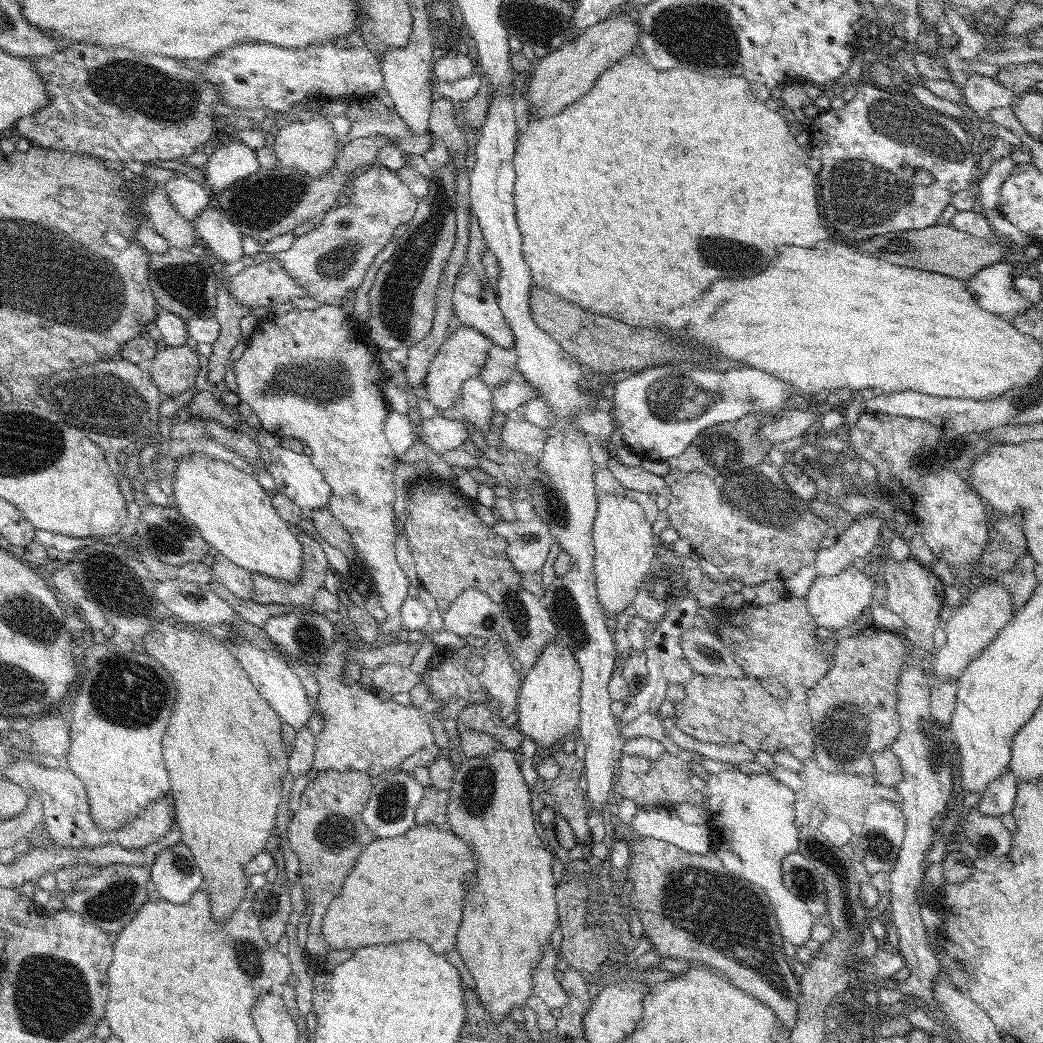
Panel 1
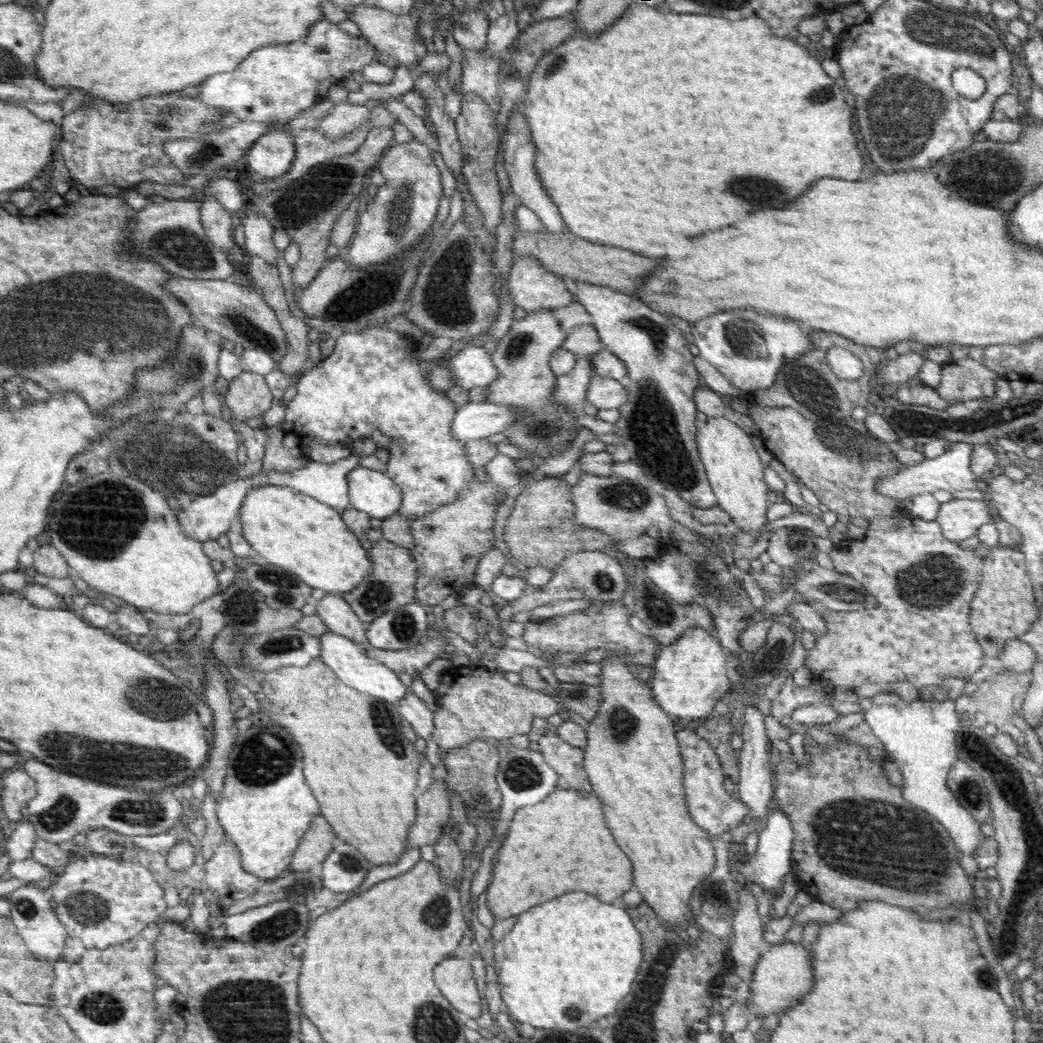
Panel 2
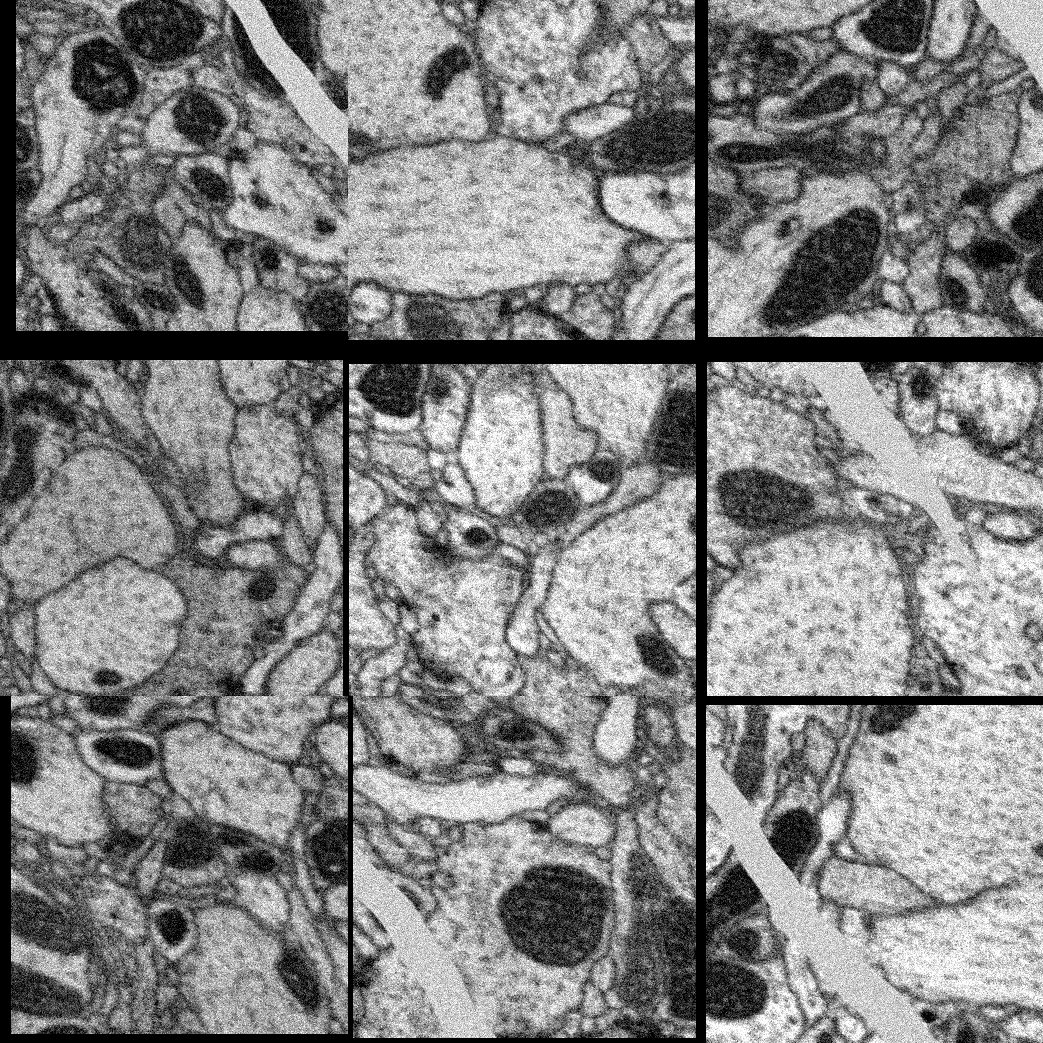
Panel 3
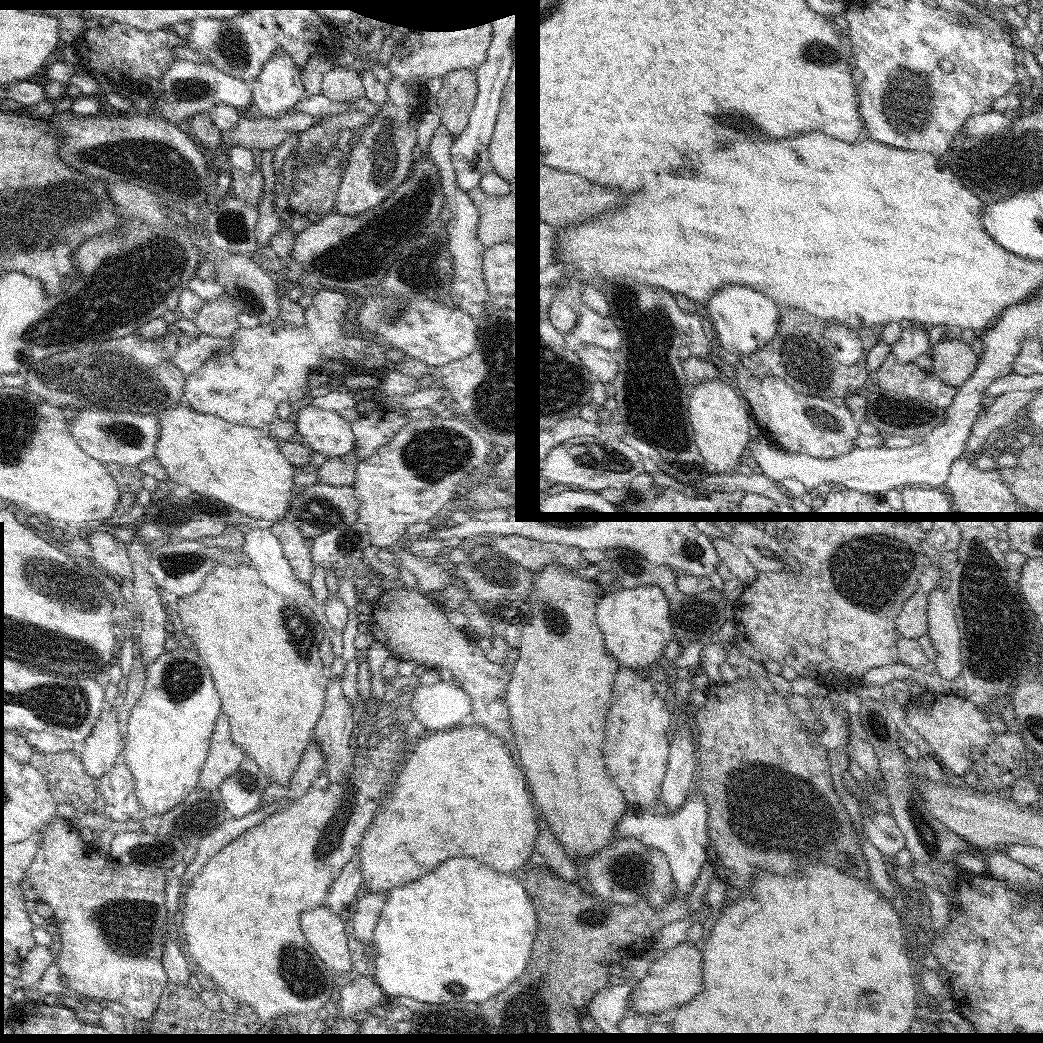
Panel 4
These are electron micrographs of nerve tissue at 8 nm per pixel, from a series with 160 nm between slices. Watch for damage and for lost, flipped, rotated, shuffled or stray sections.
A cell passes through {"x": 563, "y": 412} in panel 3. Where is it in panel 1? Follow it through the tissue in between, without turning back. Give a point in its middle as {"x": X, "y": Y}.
{"x": 157, "y": 821}

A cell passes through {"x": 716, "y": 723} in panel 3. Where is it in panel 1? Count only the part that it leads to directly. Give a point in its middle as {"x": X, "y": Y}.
{"x": 307, "y": 147}

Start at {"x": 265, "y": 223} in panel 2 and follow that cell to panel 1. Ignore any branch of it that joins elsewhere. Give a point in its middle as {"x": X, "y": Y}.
{"x": 213, "y": 228}

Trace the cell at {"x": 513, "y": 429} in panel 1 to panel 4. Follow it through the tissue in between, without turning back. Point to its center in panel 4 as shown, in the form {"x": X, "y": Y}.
{"x": 604, "y": 364}

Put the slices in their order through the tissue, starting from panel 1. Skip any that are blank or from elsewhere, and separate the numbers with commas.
1, 2, 4, 3

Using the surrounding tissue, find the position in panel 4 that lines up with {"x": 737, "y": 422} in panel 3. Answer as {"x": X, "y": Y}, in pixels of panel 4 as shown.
{"x": 746, "y": 712}

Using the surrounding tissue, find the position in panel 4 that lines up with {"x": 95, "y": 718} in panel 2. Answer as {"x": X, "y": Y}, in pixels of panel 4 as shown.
{"x": 15, "y": 599}

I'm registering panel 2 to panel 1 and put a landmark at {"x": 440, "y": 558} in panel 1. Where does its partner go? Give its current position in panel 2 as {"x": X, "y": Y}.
{"x": 538, "y": 529}

